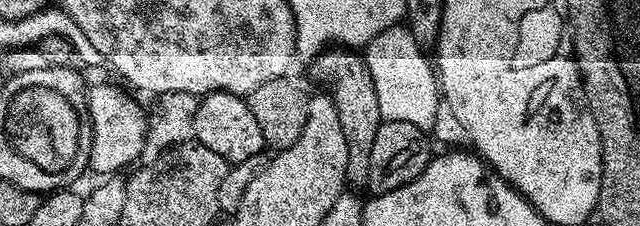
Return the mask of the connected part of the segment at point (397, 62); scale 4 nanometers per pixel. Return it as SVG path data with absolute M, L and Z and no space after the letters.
M402 23L388 27L382 33L365 45L363 59L371 74L372 85L375 86L376 102L382 121L401 121L416 126L424 132L431 132L437 122L439 110L441 111L440 87L432 63L425 58L424 49L415 42L415 36L409 28Z

